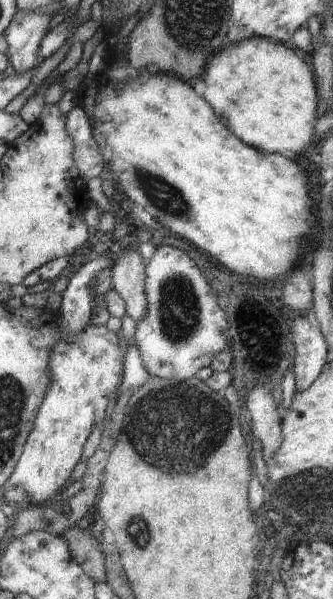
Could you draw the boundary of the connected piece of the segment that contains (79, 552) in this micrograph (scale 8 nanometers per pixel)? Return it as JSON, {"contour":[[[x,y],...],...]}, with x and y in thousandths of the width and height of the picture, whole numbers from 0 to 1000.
{"contour":[[[234,875],[204,881],[186,896],[195,900],[216,930],[228,940],[240,942],[252,957],[285,973],[318,973],[318,940],[288,891]]]}

